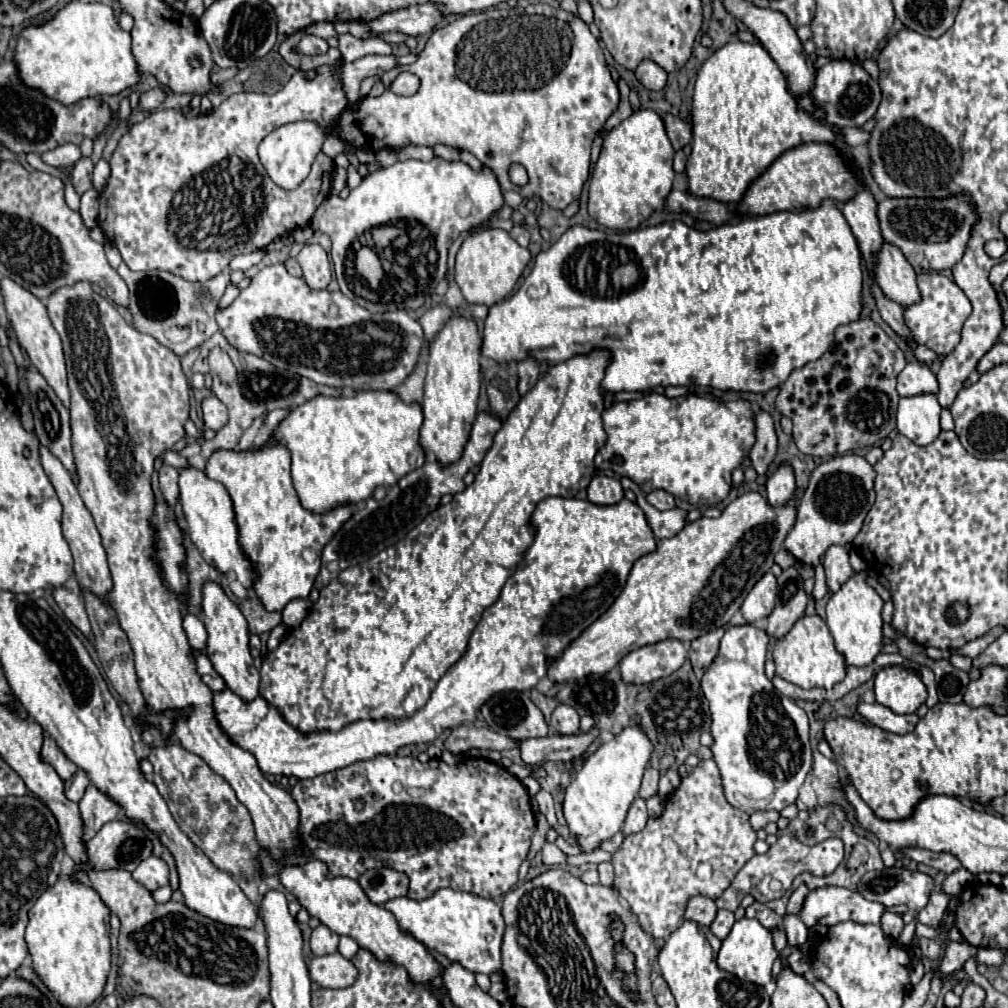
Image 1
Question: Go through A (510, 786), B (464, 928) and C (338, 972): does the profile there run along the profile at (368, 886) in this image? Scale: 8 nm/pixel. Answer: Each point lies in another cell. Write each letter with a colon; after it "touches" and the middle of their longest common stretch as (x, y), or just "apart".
A: touches (400, 872)
B: touches (393, 898)
C: apart

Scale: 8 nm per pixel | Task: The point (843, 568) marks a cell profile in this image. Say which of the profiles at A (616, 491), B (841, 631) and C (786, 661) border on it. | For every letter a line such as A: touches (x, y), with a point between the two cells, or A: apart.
A: apart
B: touches (842, 585)
C: apart

